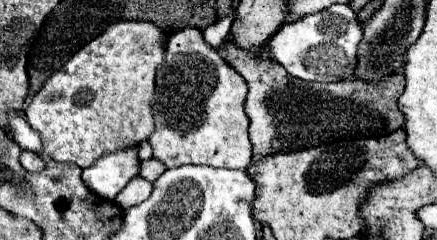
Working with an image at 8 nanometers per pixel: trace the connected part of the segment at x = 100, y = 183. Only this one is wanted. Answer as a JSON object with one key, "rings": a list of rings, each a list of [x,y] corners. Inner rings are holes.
{"rings":[[[131,146],[115,154],[105,154],[93,166],[83,170],[83,182],[97,196],[113,200],[129,180],[139,175],[140,159],[138,147]]]}

